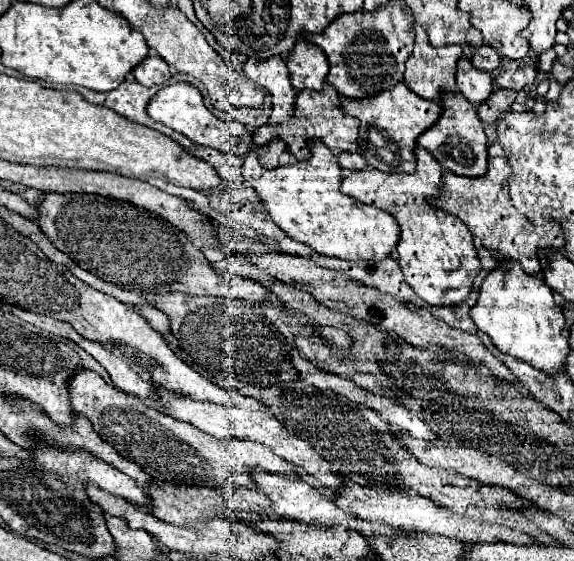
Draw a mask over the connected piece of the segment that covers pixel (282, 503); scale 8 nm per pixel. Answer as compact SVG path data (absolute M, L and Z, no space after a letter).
M249 469L249 473L253 475L257 487L261 493L265 493L271 499L271 511L279 517L291 517L297 521L321 521L325 525L337 525L339 523L339 507L335 505L335 501L327 495L323 495L321 491L317 491L315 487L307 485L301 479L285 479L281 475L269 473L265 469Z

